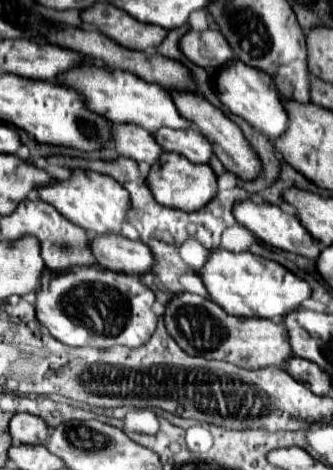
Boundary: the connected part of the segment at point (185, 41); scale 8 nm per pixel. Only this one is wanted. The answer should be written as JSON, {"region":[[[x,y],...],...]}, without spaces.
{"region":[[[208,28],[202,32],[190,30],[180,38],[178,46],[190,62],[210,72],[222,68],[234,56],[232,48],[228,46],[218,28]]]}

